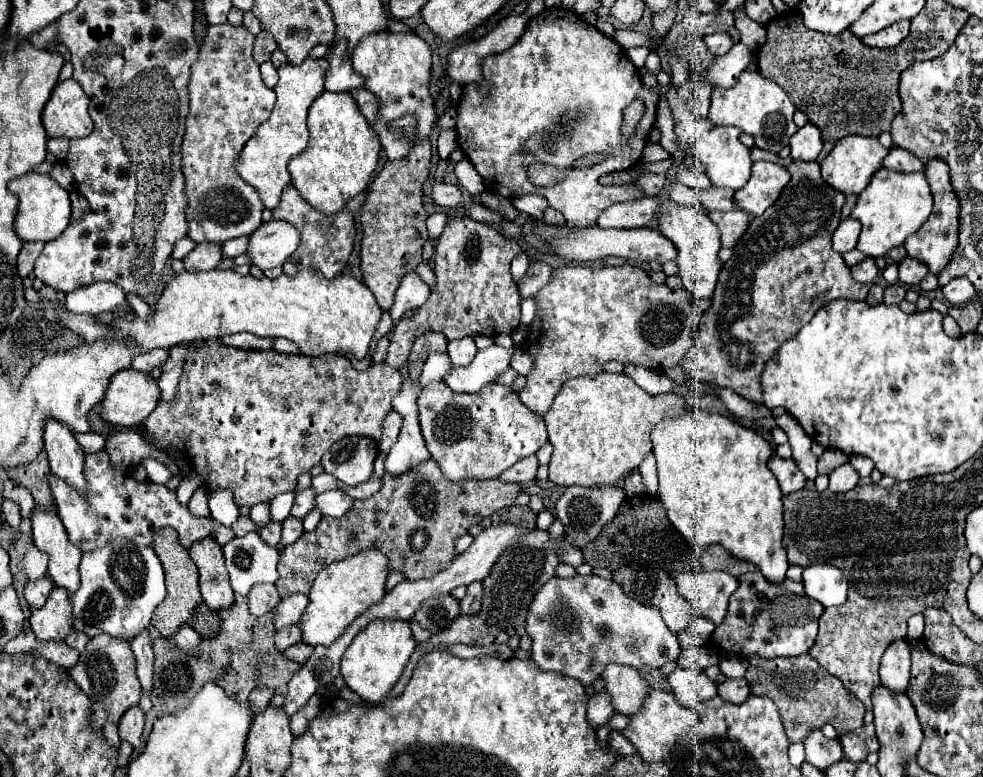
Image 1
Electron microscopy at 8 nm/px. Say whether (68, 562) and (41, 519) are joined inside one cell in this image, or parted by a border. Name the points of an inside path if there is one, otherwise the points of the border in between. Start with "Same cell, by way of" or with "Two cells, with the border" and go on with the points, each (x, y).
Same cell, by way of (56, 542)

